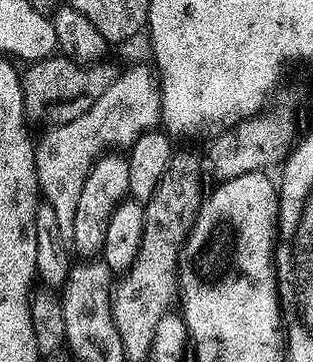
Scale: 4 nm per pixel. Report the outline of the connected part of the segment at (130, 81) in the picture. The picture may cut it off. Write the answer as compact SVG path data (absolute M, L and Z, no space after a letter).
M139 64L120 76L118 73L85 114L73 118L73 122L48 127L40 140L38 137L35 144L37 182L42 199L53 206L63 240L70 242L73 238L73 218L77 214L77 201L81 199L81 186L85 186L85 178L100 156L130 149L141 134L160 127L163 95L158 75L148 68Z

